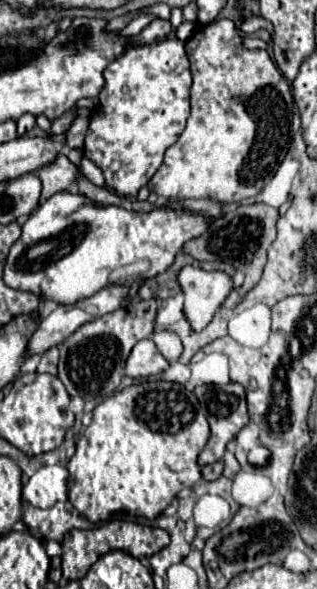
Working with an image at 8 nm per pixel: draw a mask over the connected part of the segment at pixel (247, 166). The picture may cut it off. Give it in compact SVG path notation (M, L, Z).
M228 18L200 28L186 42L186 54L192 72L192 112L176 144L166 150L160 170L148 182L148 190L166 200L212 200L218 204L254 198L276 174L290 142L290 118L294 112L292 90L266 50L248 50L242 46L242 36Z

